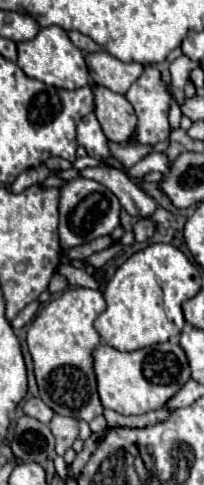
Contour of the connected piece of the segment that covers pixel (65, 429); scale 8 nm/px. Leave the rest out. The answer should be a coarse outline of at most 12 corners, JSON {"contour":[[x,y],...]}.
{"contour":[[55,415],[49,427],[63,457],[79,435],[79,421]]}

